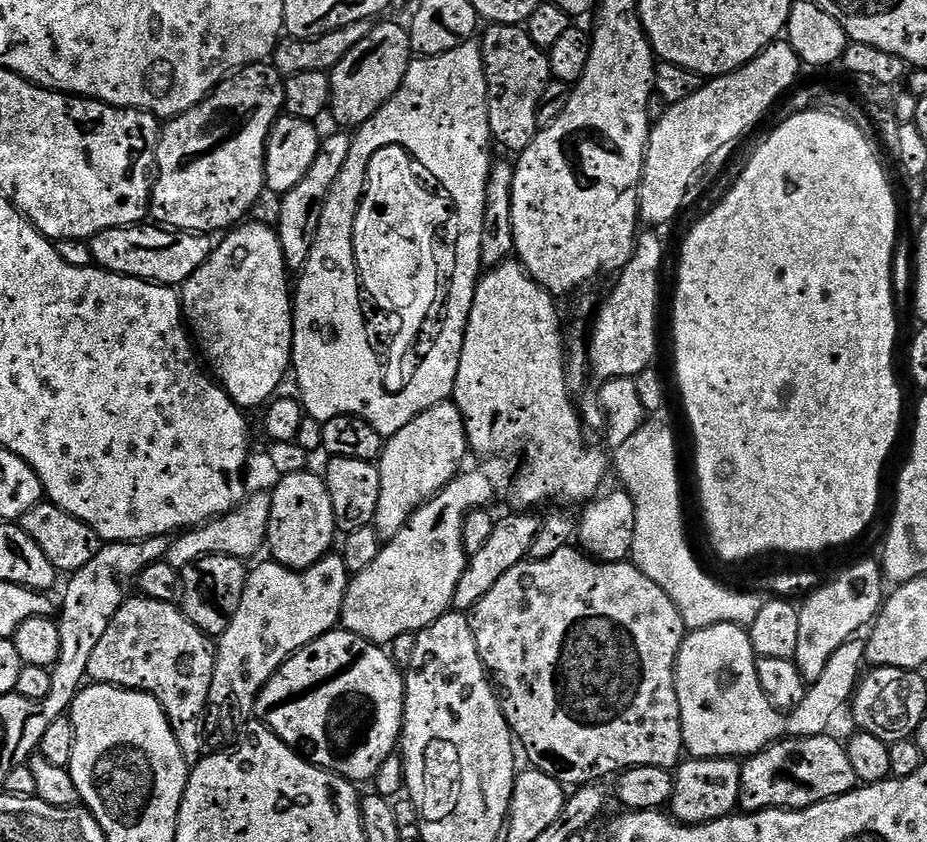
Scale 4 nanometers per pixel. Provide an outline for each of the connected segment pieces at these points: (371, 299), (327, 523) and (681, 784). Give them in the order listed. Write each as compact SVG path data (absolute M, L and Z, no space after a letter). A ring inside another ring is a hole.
M470 39L462 46L458 46L454 50L450 50L446 54L438 54L437 56L421 56L413 59L412 65L406 70L406 78L402 82L402 86L390 97L382 106L382 110L378 110L378 114L374 114L374 118L370 118L362 125L355 129L356 137L352 140L352 145L348 148L348 153L344 156L344 165L340 168L340 173L336 176L336 181L332 184L332 189L328 192L328 197L322 202L321 207L321 224L318 226L317 237L314 238L313 248L310 250L309 260L305 262L303 271L299 273L300 281L295 281L294 284L294 315L292 317L292 362L291 367L296 372L296 384L300 387L298 393L299 399L302 401L302 407L309 417L312 416L317 422L323 422L334 418L335 416L361 416L370 426L374 426L374 430L378 430L378 434L385 438L398 434L398 430L402 430L402 426L406 426L410 422L414 422L414 418L418 418L418 414L422 414L426 410L430 410L430 406L435 404L445 403L451 397L452 387L456 381L458 374L458 362L462 354L462 342L466 334L466 326L470 318L470 310L474 302L474 294L476 293L476 282L482 275L482 222L486 221L490 216L488 210L488 179L492 176L492 152L494 141L492 139L492 131L490 130L490 122L488 121L488 95L486 94L486 74L484 73L484 53L481 45L475 39ZM386 146L402 146L408 151L408 155L413 160L417 161L419 167L427 172L431 177L436 178L436 175L442 175L443 191L446 193L451 207L454 209L454 224L456 220L456 253L452 256L452 265L450 265L450 296L448 296L448 318L446 324L442 324L442 328L438 328L438 334L430 334L430 338L426 338L428 344L414 344L410 348L418 348L418 350L400 350L398 358L402 356L420 356L422 358L422 368L418 370L414 382L400 394L400 404L396 400L396 404L392 404L392 398L388 394L384 394L384 388L380 384L380 374L378 374L378 362L376 358L390 358L392 356L392 348L394 344L384 344L386 340L378 340L376 336L376 316L380 314L380 302L376 300L378 294L374 294L374 290L370 292L364 280L363 269L360 264L359 256L354 251L354 237L356 237L356 224L358 223L358 210L360 209L360 200L364 197L364 187L368 185L368 171L370 170L370 162L374 159L374 154L378 154L378 150L382 150Z
M312 470L280 476L278 482L280 485L270 492L272 509L268 523L267 551L272 551L271 559L275 563L284 564L288 568L313 568L322 557L333 551L332 543L336 536L338 540L328 485L324 483L323 475L315 476Z
M688 758L675 769L676 785L670 801L670 812L681 824L709 824L711 820L720 820L737 811L740 802L740 773L742 764L739 759L693 759Z

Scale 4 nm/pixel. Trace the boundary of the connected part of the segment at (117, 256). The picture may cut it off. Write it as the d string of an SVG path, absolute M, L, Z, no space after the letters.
M148 222L143 227L111 228L99 232L92 237L90 247L92 256L96 259L93 261L106 272L151 280L154 284L180 286L212 257L214 240L211 235L202 232L178 232Z

